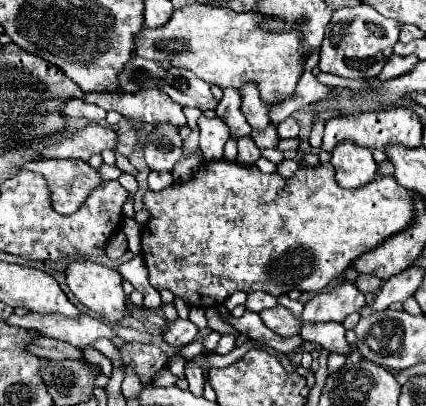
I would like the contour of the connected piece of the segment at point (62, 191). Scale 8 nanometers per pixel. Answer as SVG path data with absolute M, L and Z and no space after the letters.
M38 160L22 166L42 174L52 192L52 206L58 214L72 214L82 206L82 200L102 184L100 174L84 160Z

